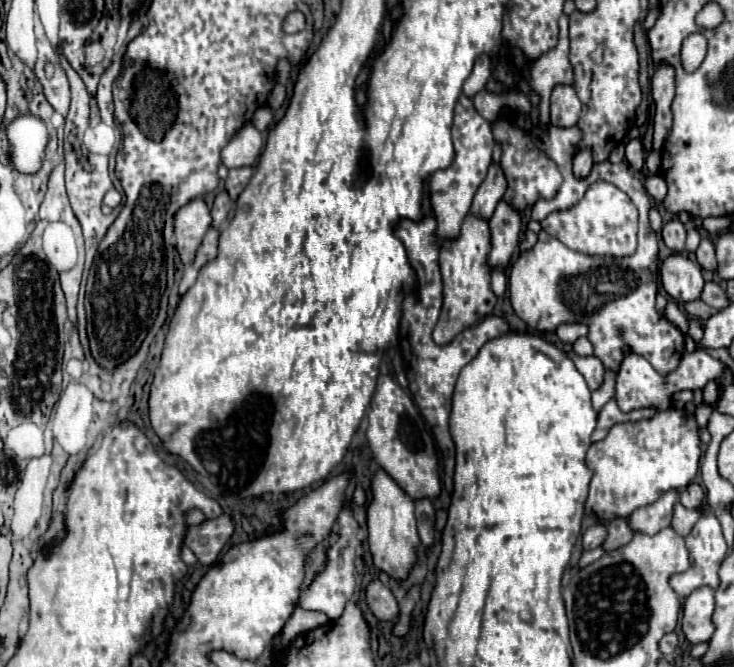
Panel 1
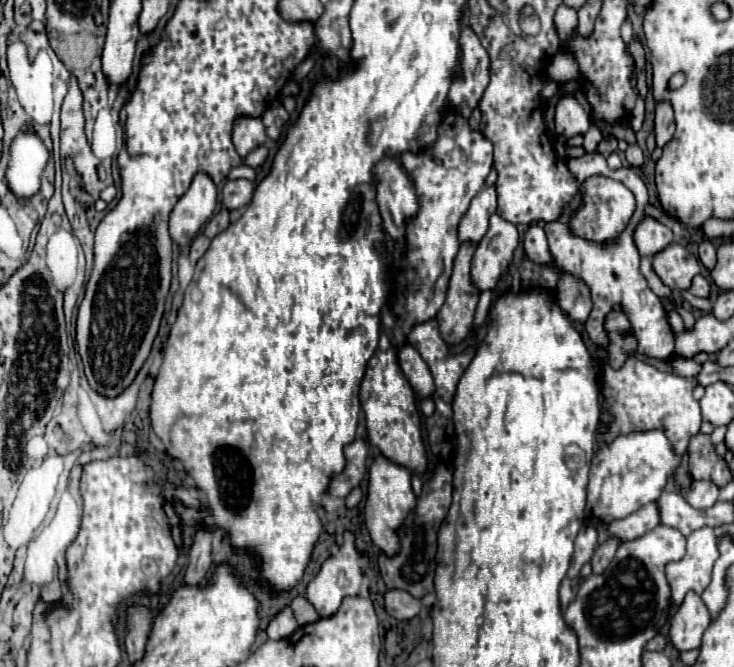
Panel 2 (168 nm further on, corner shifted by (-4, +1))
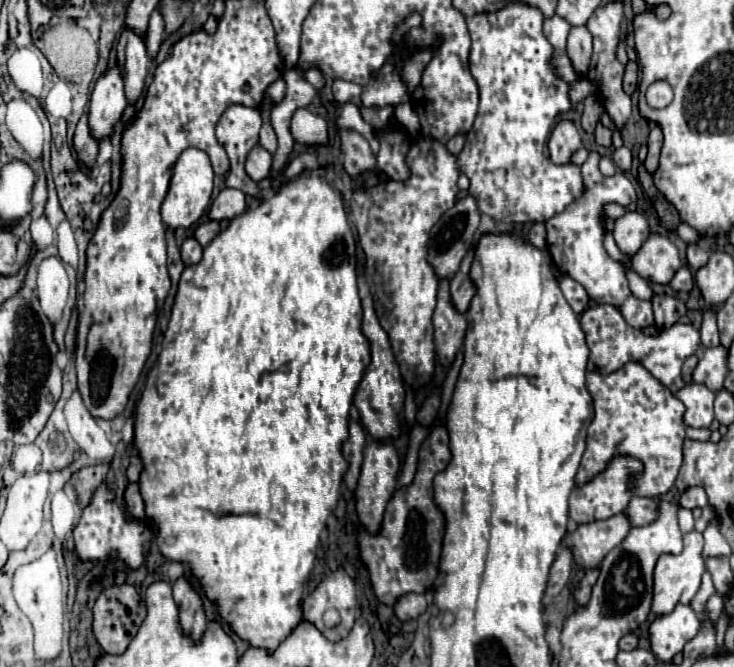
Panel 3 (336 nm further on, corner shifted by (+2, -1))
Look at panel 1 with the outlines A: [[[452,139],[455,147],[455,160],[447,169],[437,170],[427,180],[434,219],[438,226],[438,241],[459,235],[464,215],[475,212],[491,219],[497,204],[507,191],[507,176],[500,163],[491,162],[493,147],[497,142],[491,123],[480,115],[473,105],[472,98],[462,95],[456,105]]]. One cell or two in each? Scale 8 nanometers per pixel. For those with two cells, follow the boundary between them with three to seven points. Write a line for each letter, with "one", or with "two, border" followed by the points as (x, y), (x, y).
A: two, border (491, 162), (488, 165), (486, 175), (472, 197), (470, 211)

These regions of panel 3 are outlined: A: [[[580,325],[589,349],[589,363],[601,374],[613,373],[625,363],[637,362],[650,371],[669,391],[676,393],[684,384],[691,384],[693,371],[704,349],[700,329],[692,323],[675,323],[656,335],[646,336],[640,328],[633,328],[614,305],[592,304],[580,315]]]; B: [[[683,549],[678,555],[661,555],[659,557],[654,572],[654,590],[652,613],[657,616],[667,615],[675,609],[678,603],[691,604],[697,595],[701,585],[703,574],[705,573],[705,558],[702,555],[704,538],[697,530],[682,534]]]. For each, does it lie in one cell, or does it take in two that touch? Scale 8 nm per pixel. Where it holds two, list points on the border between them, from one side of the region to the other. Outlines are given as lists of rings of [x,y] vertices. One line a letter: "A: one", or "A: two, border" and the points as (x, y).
A: two, border (698, 355), (690, 355), (682, 363), (681, 378), (684, 383)
B: one

